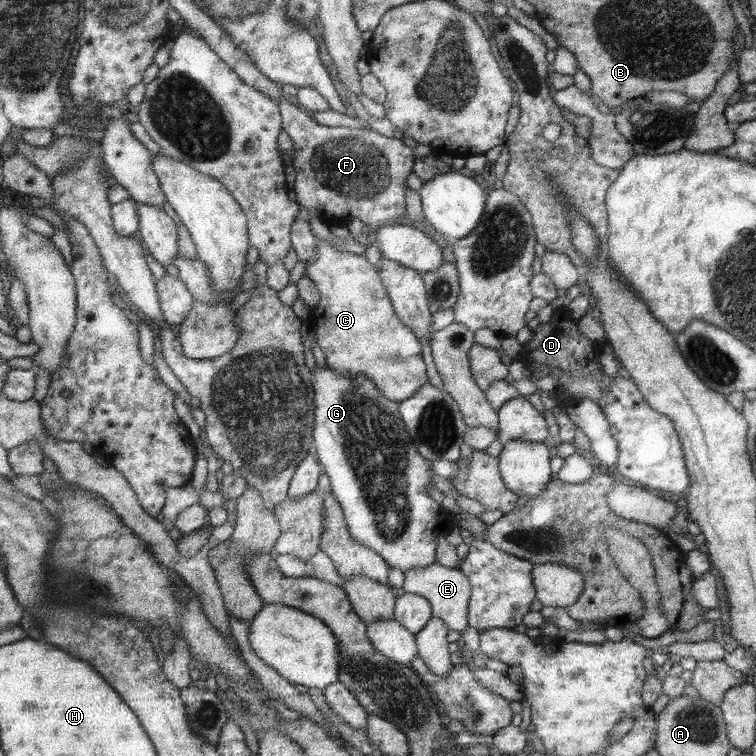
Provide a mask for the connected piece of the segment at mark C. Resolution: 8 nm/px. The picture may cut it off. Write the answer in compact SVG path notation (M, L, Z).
M324 238L317 239L315 255L309 259L306 263L304 276L307 277L317 289L320 294L318 303L314 306L313 315L311 321L311 329L314 334L317 346L322 350L324 354L324 362L329 370L334 370L337 374L362 374L367 380L374 382L375 388L382 394L383 398L389 399L395 403L411 397L411 394L425 384L425 368L423 368L423 362L421 362L421 344L417 337L398 319L394 313L393 304L389 304L389 295L387 294L386 287L382 285L382 280L377 278L377 270L373 268L373 265L369 262L365 262L365 258L355 258L351 253L339 253L337 248L331 246L329 242L326 242Z

